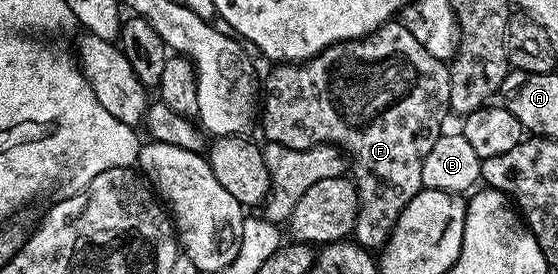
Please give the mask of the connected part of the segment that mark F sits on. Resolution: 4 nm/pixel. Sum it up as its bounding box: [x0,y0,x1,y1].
[261,20,449,252]

